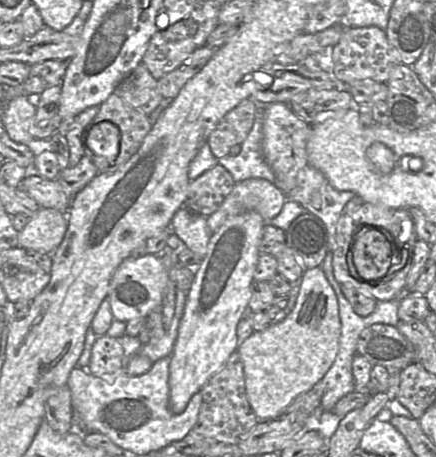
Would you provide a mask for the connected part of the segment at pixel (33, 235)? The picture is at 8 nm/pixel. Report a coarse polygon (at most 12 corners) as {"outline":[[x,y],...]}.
{"outline":[[40,207],[18,232],[18,247],[52,255],[67,213]]}

